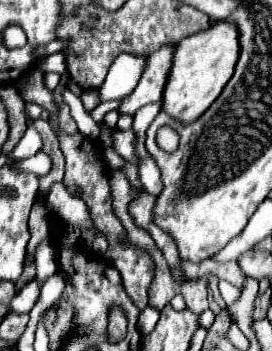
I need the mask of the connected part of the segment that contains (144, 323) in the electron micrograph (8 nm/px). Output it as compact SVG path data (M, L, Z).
M149 305L141 312L138 319L138 329L142 335L152 332L160 318L160 312Z

